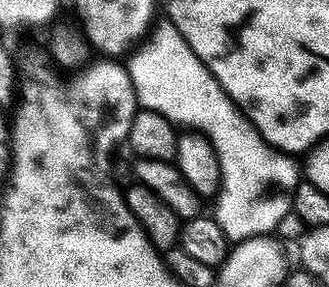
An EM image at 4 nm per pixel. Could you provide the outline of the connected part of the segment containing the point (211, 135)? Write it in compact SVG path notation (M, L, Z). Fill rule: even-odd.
M170 21L161 22L161 26L159 23L151 31L151 34L131 53L127 59L129 62L126 62L128 75L134 84L137 103L143 109L153 110L166 116L166 120L170 120L177 127L203 134L210 140L220 165L220 192L214 198L214 203L216 202L214 217L229 243L235 244L244 242L247 238L271 235L276 232L272 230L279 228L280 221L286 216L289 217L290 191L295 189L296 183L302 178L297 159L274 149L257 132L250 119L232 103L230 96L218 84L216 77L208 71L206 64L198 60L194 48L190 48L186 40L182 40L182 32L178 32L178 28L174 28L174 24Z

